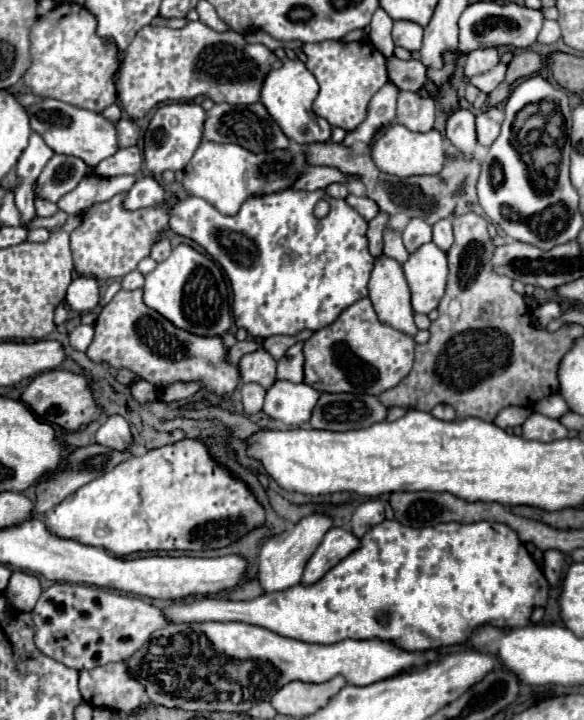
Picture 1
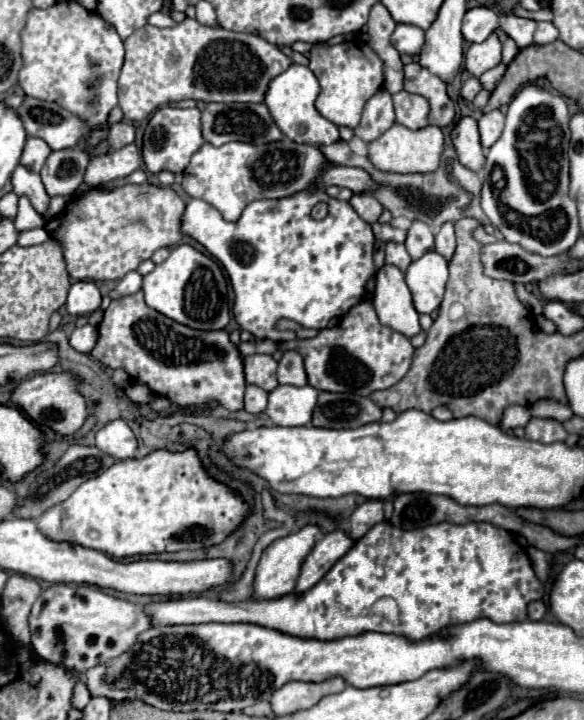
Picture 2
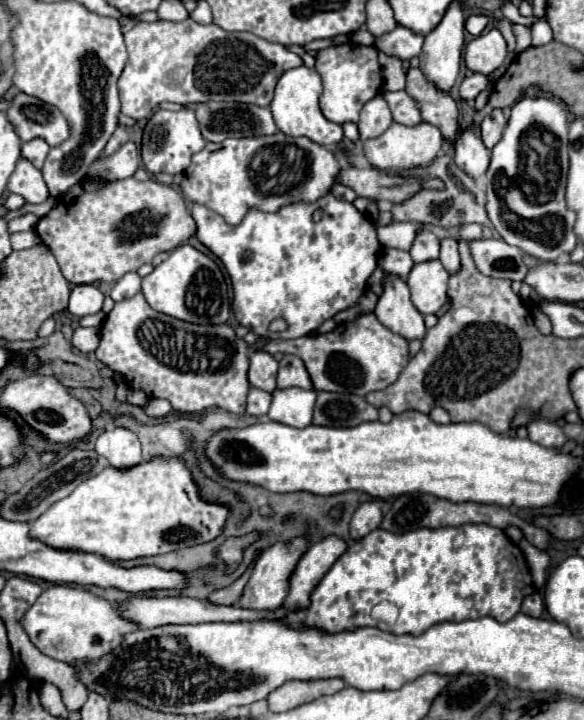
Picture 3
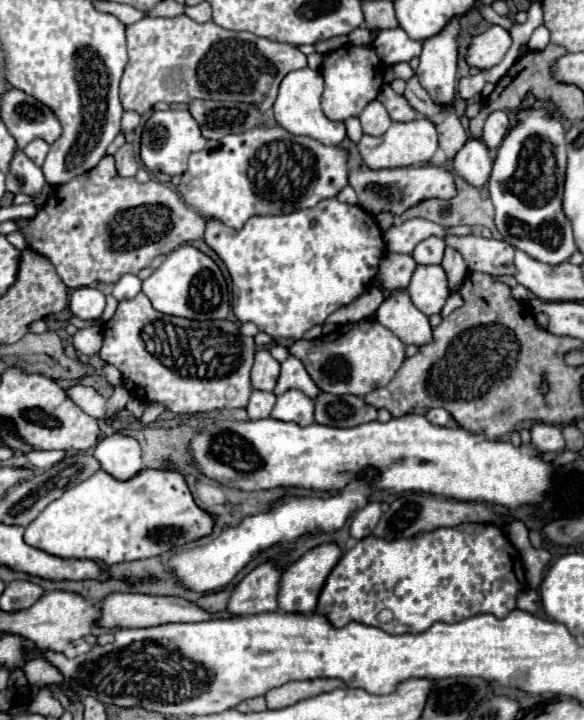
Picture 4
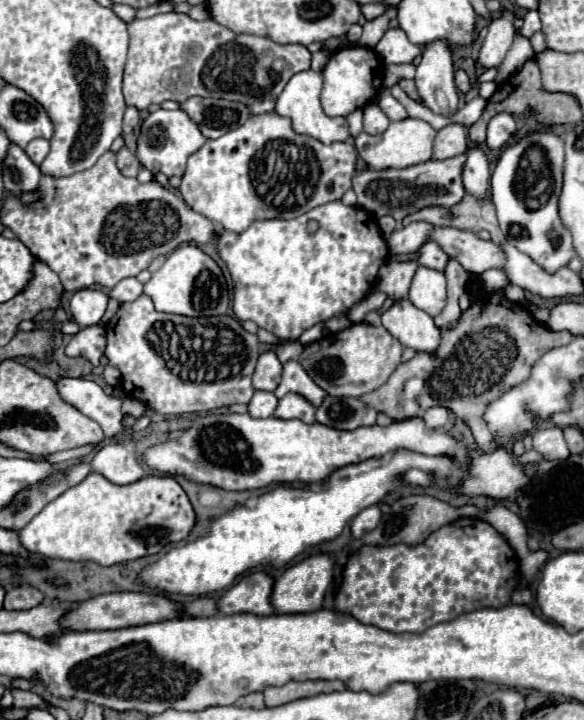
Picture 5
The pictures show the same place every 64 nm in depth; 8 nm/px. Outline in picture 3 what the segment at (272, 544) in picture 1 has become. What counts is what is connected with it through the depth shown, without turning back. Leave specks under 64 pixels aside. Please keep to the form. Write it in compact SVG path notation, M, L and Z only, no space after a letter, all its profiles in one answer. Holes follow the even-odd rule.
M298 536L292 538L288 542L276 542L274 546L270 546L268 550L264 550L252 570L252 576L244 588L244 594L238 602L238 606L244 608L254 608L254 610L266 610L266 608L276 608L284 602L288 588L290 588L290 578L292 572L300 560L300 556L306 552L308 548L308 538L306 536Z

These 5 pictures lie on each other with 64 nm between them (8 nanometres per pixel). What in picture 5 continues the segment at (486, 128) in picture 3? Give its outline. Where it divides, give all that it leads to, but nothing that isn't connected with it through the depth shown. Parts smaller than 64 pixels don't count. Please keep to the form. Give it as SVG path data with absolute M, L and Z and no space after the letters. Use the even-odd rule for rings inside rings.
M504 112L496 114L496 116L488 122L486 146L488 146L490 150L502 148L502 146L510 140L510 136L514 134L514 130L516 130L516 122L514 122L514 118L512 118L510 114L504 114Z

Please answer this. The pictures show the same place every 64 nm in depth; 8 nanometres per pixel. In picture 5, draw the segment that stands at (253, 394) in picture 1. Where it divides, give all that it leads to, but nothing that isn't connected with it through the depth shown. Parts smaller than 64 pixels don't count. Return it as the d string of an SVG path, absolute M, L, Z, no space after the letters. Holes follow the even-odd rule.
M256 390L250 404L248 404L248 414L252 418L268 418L274 414L276 404L278 404L278 398L272 392Z

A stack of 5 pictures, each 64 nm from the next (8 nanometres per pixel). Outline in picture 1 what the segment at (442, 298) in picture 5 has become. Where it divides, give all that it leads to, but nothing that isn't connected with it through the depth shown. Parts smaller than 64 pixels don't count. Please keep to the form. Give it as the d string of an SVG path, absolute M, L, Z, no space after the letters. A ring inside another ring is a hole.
M432 242L422 244L408 256L408 260L402 264L402 270L412 292L414 312L428 314L434 310L444 296L448 276L446 254Z

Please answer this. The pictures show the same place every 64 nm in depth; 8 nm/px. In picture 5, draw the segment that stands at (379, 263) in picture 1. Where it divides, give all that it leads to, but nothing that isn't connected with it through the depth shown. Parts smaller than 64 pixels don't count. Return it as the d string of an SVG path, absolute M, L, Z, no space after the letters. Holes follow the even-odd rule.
M408 298L404 300L394 300L394 304L382 312L382 326L394 336L400 340L402 346L408 346L408 348L414 348L416 352L434 352L440 344L440 330L434 326L434 320L432 316L428 316L426 312L418 310Z

